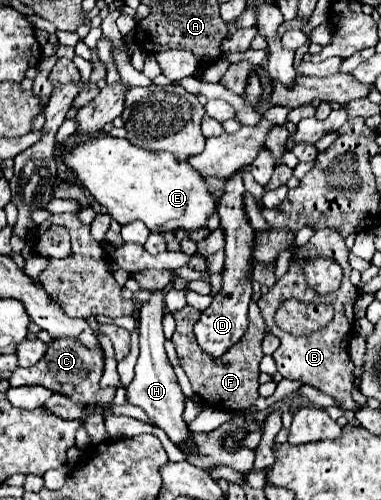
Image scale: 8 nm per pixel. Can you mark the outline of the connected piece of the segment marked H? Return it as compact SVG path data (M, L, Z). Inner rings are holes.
M154 290L150 300L142 304L138 328L140 328L140 356L136 364L136 376L132 384L126 388L126 400L134 406L140 406L158 428L162 428L172 442L188 442L190 450L196 452L190 432L186 428L186 422L182 418L184 412L184 394L178 386L174 368L168 362L168 356L164 352L164 332L162 332L162 316L164 316L164 290Z

